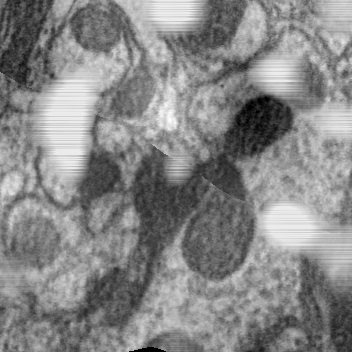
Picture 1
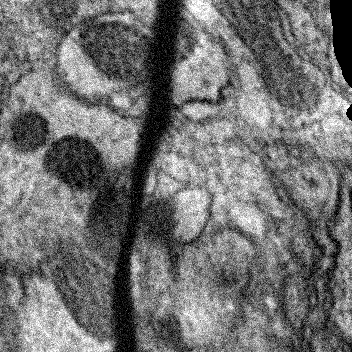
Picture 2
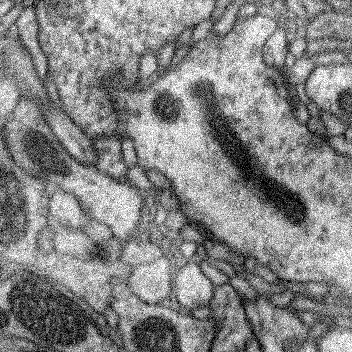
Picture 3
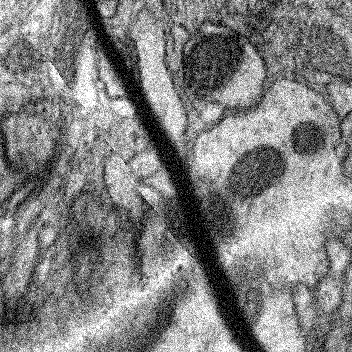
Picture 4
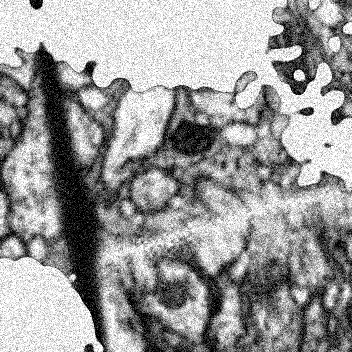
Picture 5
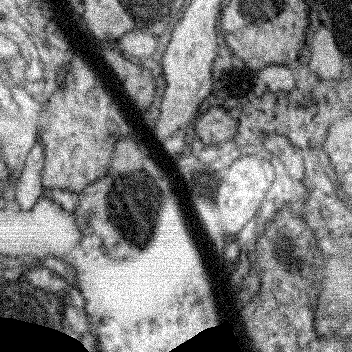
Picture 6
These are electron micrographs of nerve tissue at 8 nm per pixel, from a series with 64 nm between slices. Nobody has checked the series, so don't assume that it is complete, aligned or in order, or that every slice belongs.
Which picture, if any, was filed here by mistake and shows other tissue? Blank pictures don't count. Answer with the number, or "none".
3

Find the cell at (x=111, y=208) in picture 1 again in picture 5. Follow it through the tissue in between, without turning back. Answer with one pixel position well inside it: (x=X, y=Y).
(x=182, y=304)

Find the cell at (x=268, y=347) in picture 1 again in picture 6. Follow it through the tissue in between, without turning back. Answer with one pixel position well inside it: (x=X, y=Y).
(x=77, y=322)

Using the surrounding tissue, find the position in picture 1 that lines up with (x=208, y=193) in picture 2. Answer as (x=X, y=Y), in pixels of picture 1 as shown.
(x=40, y=160)

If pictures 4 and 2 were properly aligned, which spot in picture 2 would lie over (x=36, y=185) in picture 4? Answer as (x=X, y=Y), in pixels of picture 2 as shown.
(x=308, y=230)

